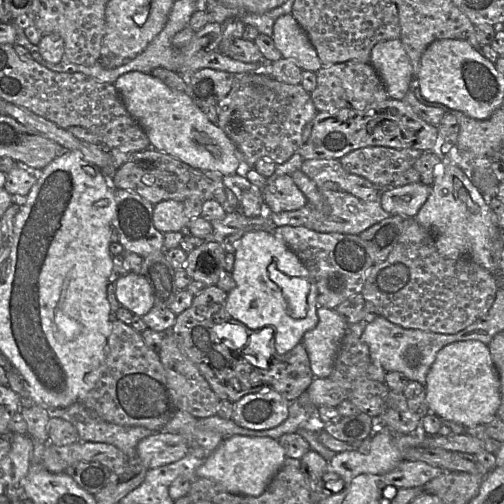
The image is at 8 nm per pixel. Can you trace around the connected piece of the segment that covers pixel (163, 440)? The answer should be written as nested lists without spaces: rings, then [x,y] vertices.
[[[153,432],[137,445],[137,457],[148,470],[176,462],[187,452],[185,438],[167,432]]]

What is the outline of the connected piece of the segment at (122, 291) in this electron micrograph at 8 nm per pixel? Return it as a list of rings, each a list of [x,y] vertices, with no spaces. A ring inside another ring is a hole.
[[[128,272],[114,282],[116,298],[136,316],[144,316],[154,306],[151,288],[141,274]]]

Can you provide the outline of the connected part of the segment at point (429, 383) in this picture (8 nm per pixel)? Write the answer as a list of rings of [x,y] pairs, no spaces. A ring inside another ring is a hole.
[[[478,340],[443,347],[427,373],[424,387],[430,413],[464,427],[485,425],[497,415],[500,406],[500,378],[488,346]]]

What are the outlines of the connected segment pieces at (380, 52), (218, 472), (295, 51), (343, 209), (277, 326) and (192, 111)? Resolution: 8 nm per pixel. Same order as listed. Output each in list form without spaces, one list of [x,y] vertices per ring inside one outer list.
[[[400,39],[377,43],[371,50],[370,62],[381,77],[388,96],[402,100],[413,80],[412,66]]]
[[[235,435],[222,440],[197,468],[196,475],[216,482],[229,493],[256,497],[266,490],[274,475],[284,466],[285,459],[285,450],[276,439]]]
[[[291,14],[276,19],[271,37],[282,57],[291,60],[302,70],[316,73],[323,67],[307,33]]]
[[[304,159],[301,171],[311,178],[325,200],[323,210],[317,210],[311,204],[294,211],[284,211],[282,216],[270,215],[275,226],[292,224],[319,230],[320,233],[342,233],[359,235],[374,224],[388,218],[390,214],[381,206],[382,192],[388,188],[379,188],[367,179],[347,172],[338,159]]]
[[[250,231],[237,241],[235,264],[231,272],[236,286],[228,292],[226,311],[250,330],[272,327],[275,331],[275,350],[283,355],[301,343],[304,334],[315,328],[319,318],[318,288],[313,276],[300,259],[270,231]]]
[[[129,72],[114,83],[128,113],[144,129],[150,147],[194,168],[218,171],[224,177],[242,169],[242,155],[233,141],[208,120],[202,109],[185,93],[174,90],[161,80],[141,72]]]

